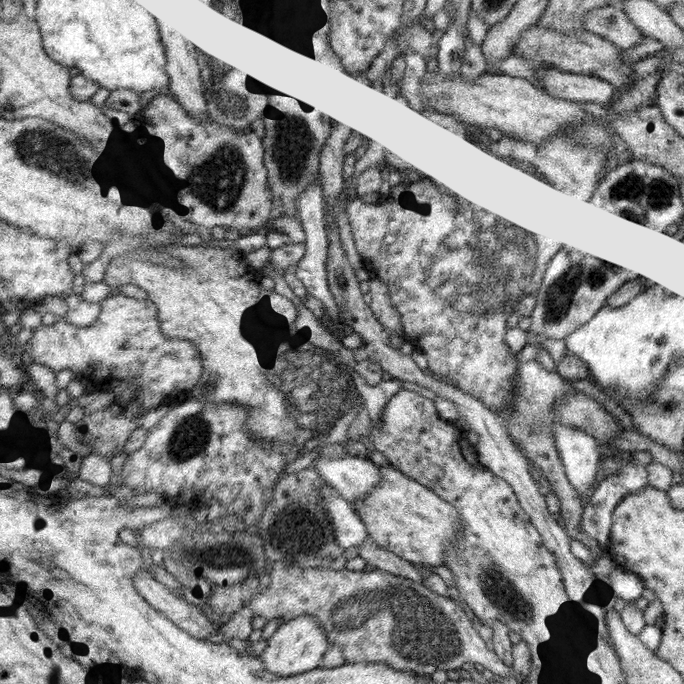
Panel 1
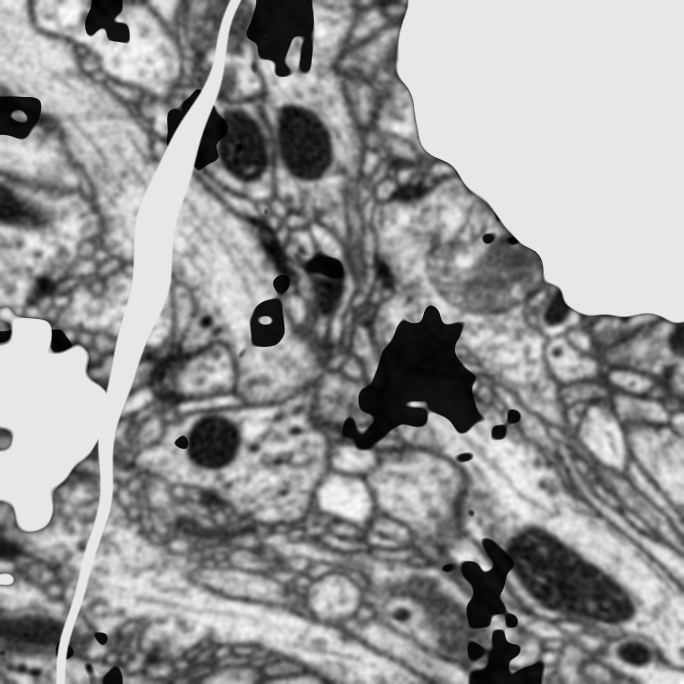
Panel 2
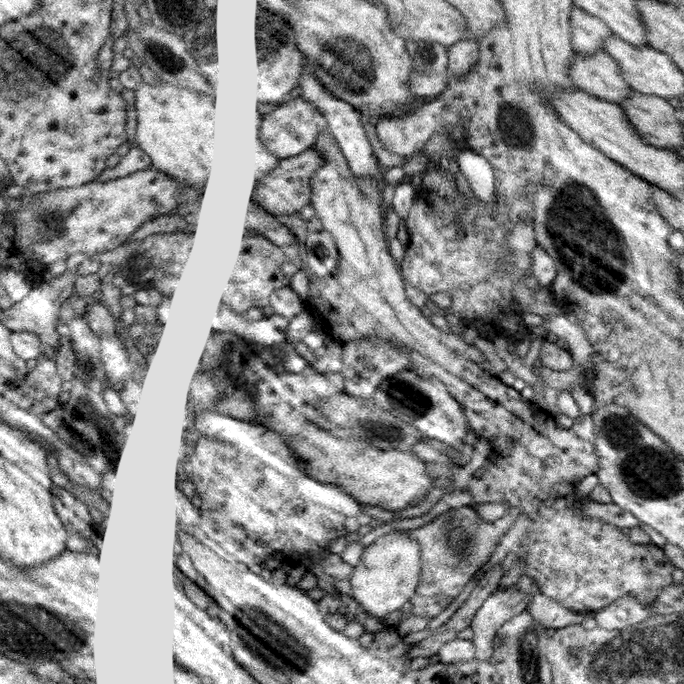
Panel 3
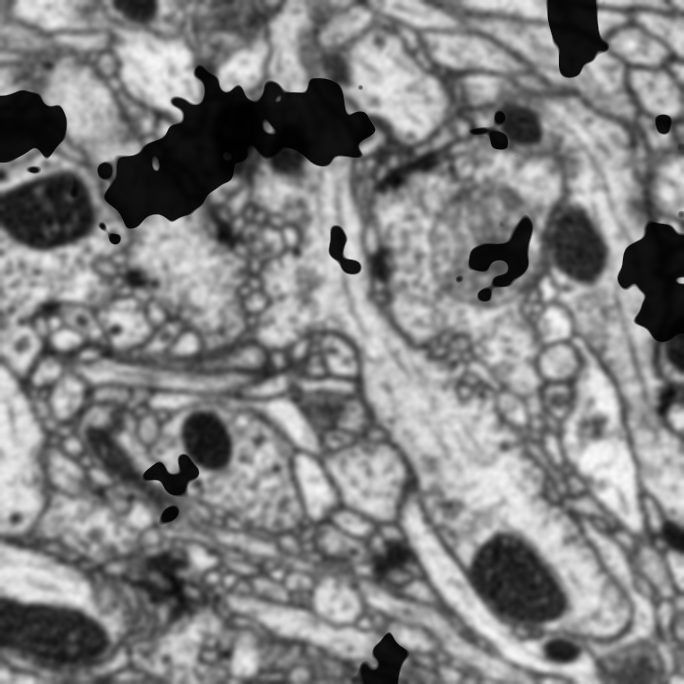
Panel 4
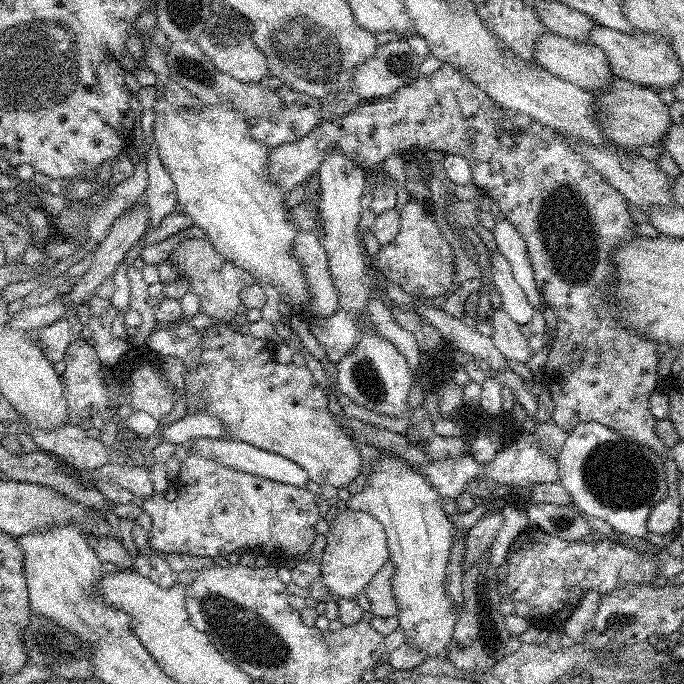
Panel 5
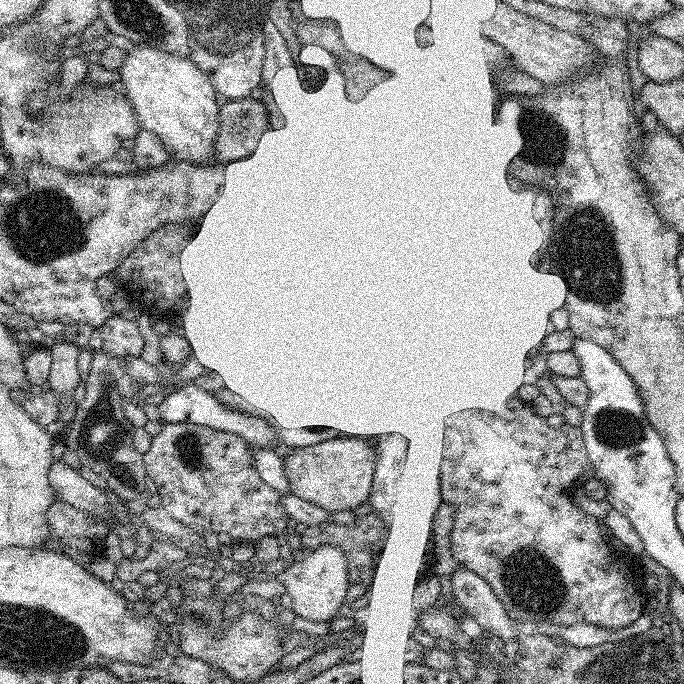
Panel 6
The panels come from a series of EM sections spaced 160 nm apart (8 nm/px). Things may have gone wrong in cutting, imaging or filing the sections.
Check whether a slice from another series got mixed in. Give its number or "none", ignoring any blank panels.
none

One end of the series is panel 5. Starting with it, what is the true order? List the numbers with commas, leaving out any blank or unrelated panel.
5, 3, 6, 4, 2, 1

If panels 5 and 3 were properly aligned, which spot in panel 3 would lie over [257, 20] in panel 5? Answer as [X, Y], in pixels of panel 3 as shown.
[284, 33]

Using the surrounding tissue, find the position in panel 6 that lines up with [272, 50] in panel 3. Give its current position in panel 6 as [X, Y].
[243, 40]

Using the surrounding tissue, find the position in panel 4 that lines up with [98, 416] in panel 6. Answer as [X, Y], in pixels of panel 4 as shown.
[107, 413]

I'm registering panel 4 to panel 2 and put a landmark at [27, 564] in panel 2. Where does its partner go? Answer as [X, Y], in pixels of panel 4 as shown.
[36, 559]

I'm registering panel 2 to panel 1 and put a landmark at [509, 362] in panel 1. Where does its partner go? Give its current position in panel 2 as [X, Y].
[526, 340]

